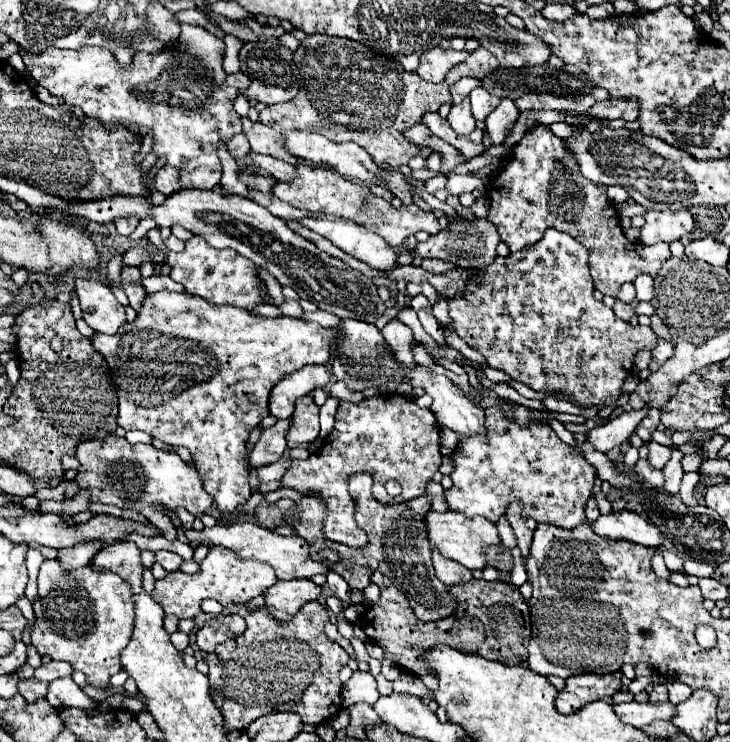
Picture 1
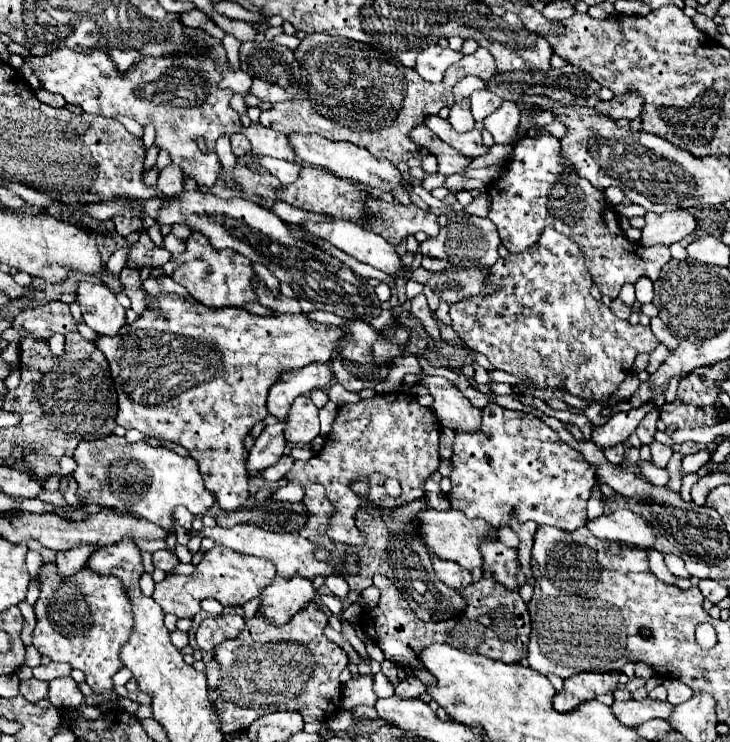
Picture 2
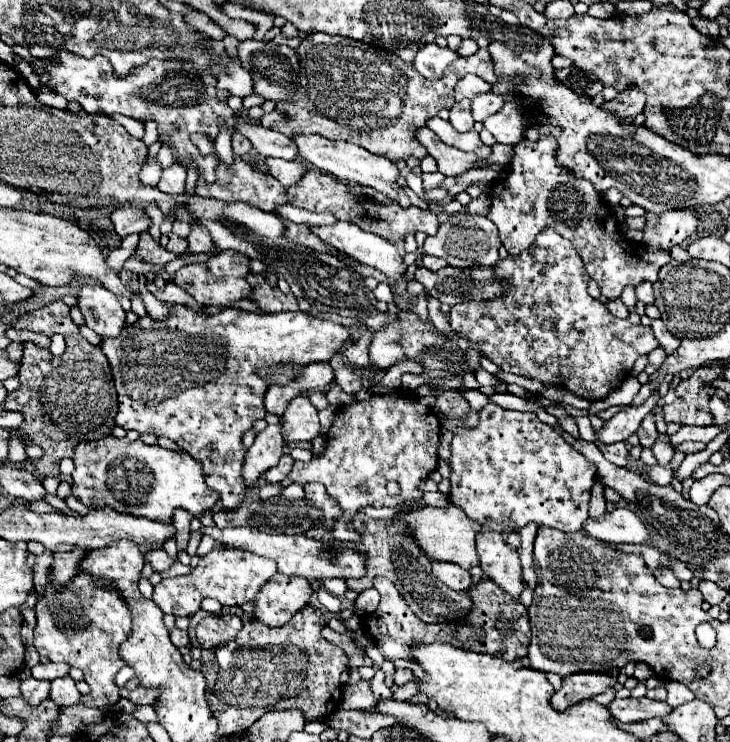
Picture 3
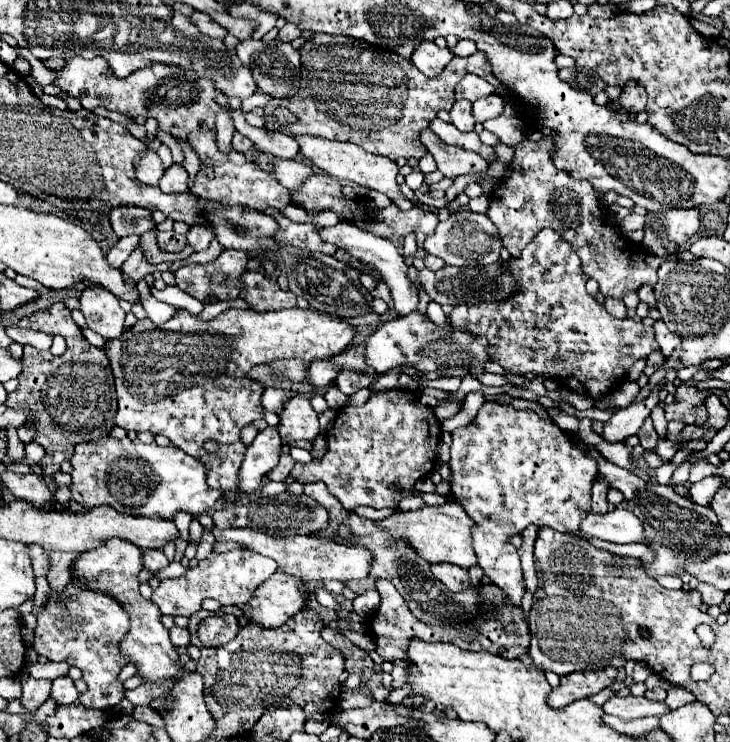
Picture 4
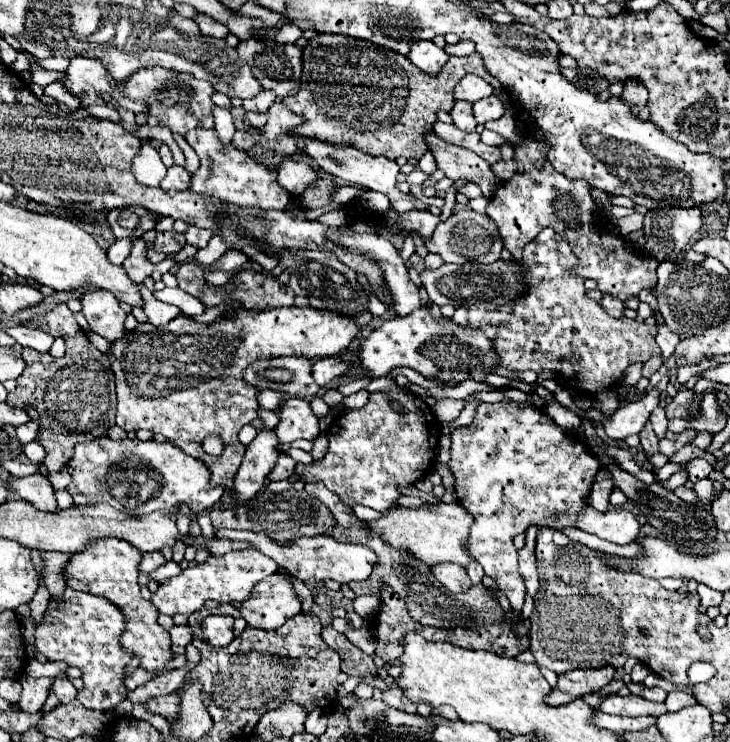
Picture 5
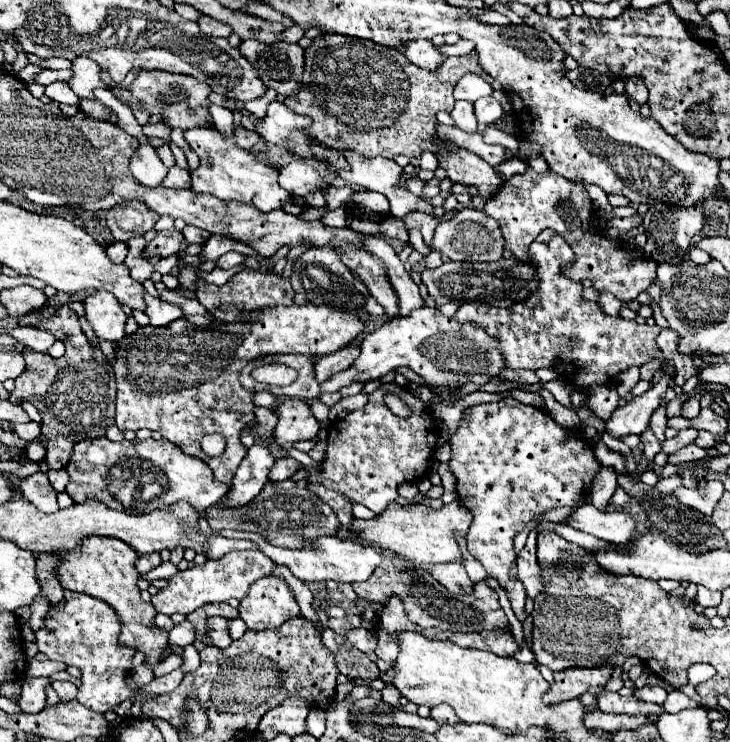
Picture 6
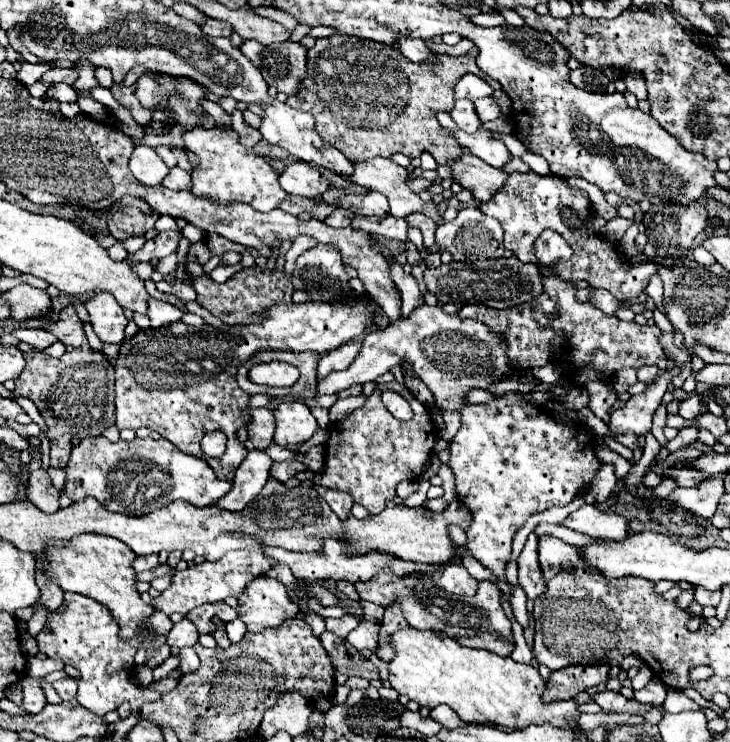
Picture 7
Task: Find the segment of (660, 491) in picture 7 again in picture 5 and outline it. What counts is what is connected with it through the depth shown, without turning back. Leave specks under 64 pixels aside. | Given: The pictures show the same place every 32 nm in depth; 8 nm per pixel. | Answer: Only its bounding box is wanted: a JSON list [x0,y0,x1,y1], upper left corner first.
[662,468,688,490]

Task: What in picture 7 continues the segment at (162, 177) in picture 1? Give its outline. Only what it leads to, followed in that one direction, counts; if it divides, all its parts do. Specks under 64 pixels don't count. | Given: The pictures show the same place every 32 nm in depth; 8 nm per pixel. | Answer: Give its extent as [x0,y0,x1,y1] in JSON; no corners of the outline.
[162,166,192,190]

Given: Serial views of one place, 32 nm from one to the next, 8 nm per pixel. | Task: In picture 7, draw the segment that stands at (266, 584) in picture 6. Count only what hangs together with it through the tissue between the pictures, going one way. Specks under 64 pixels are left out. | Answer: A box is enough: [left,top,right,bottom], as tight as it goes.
[238,576,300,632]

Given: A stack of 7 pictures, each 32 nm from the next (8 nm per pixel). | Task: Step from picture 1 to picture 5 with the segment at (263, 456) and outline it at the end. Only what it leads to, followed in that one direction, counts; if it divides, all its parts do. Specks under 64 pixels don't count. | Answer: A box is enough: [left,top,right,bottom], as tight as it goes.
[236,430,280,500]

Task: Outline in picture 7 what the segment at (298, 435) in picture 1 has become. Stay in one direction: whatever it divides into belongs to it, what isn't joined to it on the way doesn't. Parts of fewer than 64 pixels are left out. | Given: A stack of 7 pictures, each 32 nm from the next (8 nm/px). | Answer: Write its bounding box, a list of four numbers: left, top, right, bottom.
[274,400,318,446]

